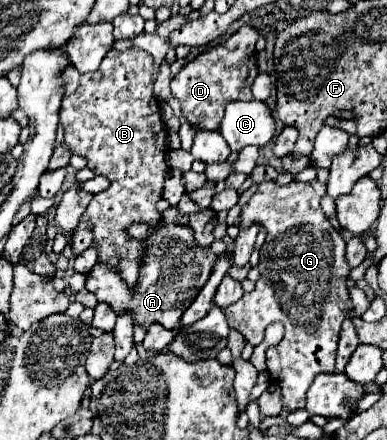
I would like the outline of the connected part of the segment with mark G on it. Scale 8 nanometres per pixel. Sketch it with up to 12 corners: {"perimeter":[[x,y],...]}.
{"perimeter":[[258,184],[240,228],[268,232],[256,288],[224,310],[266,350],[282,408],[334,374],[354,310],[326,184]]}

